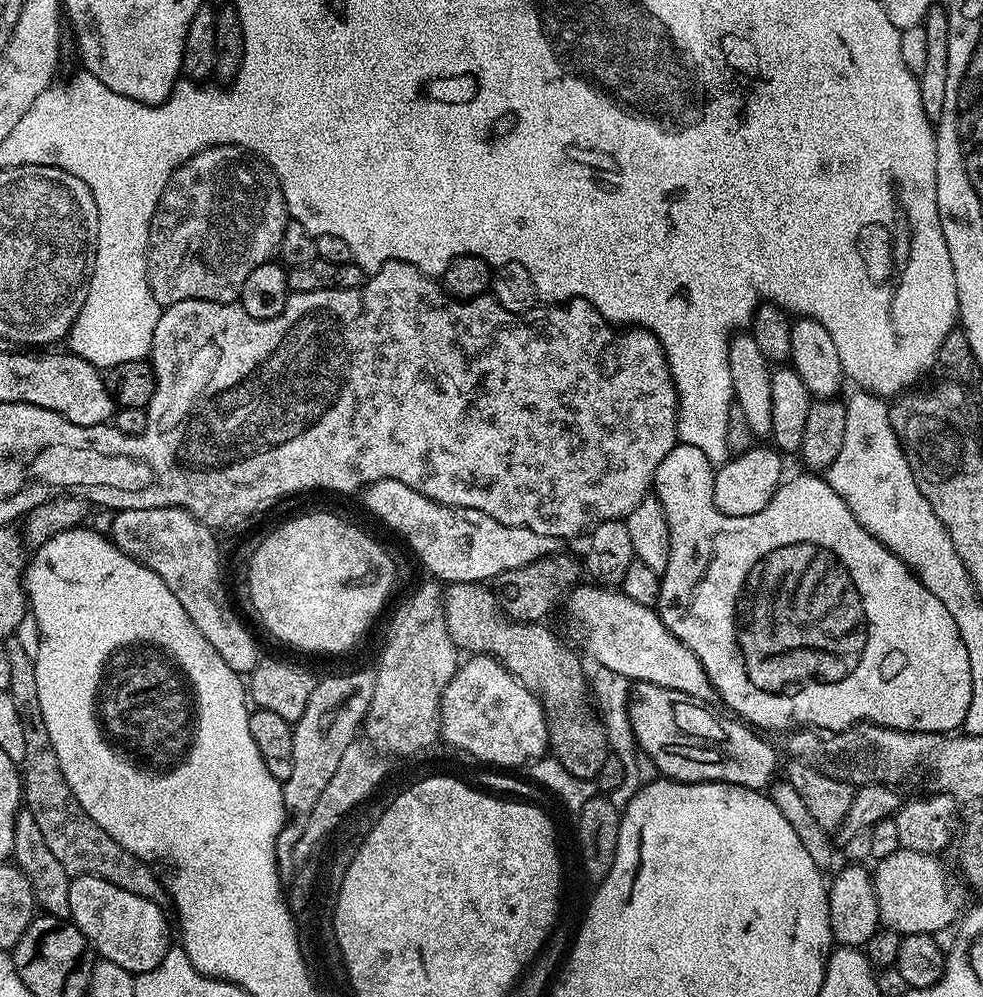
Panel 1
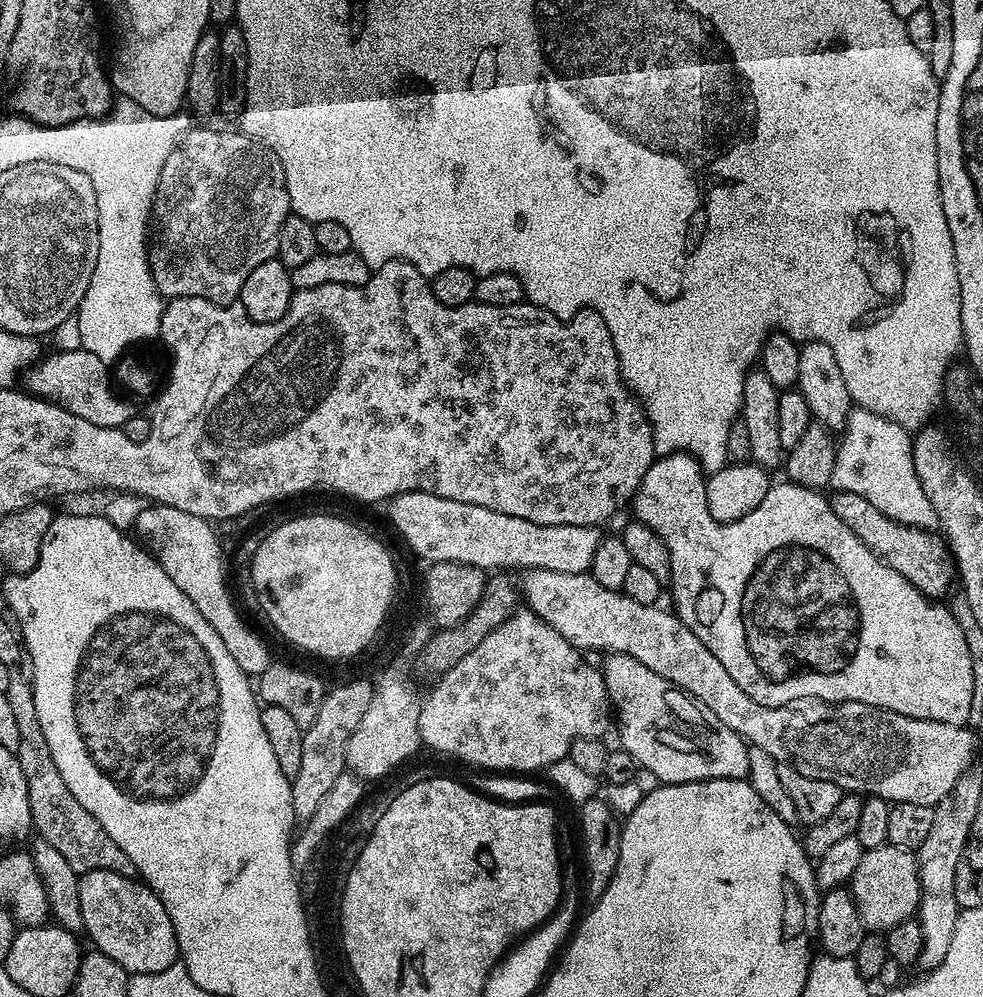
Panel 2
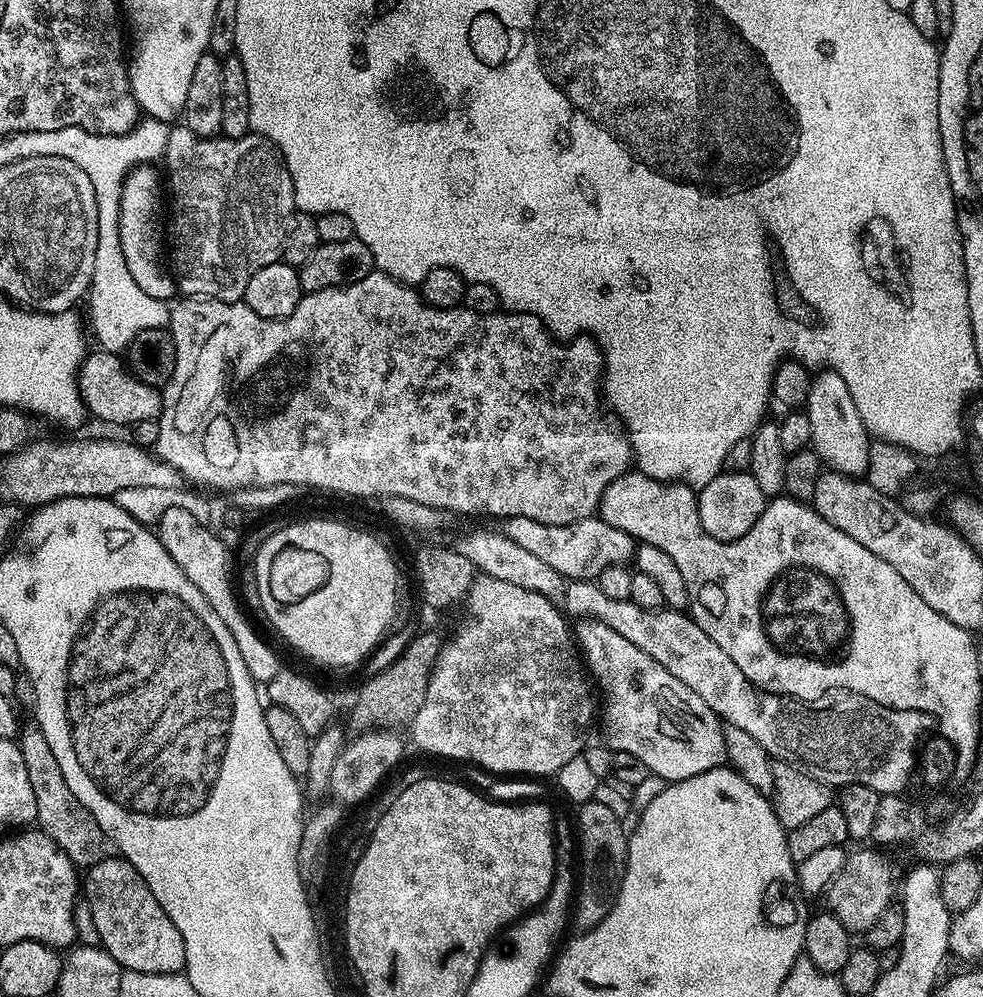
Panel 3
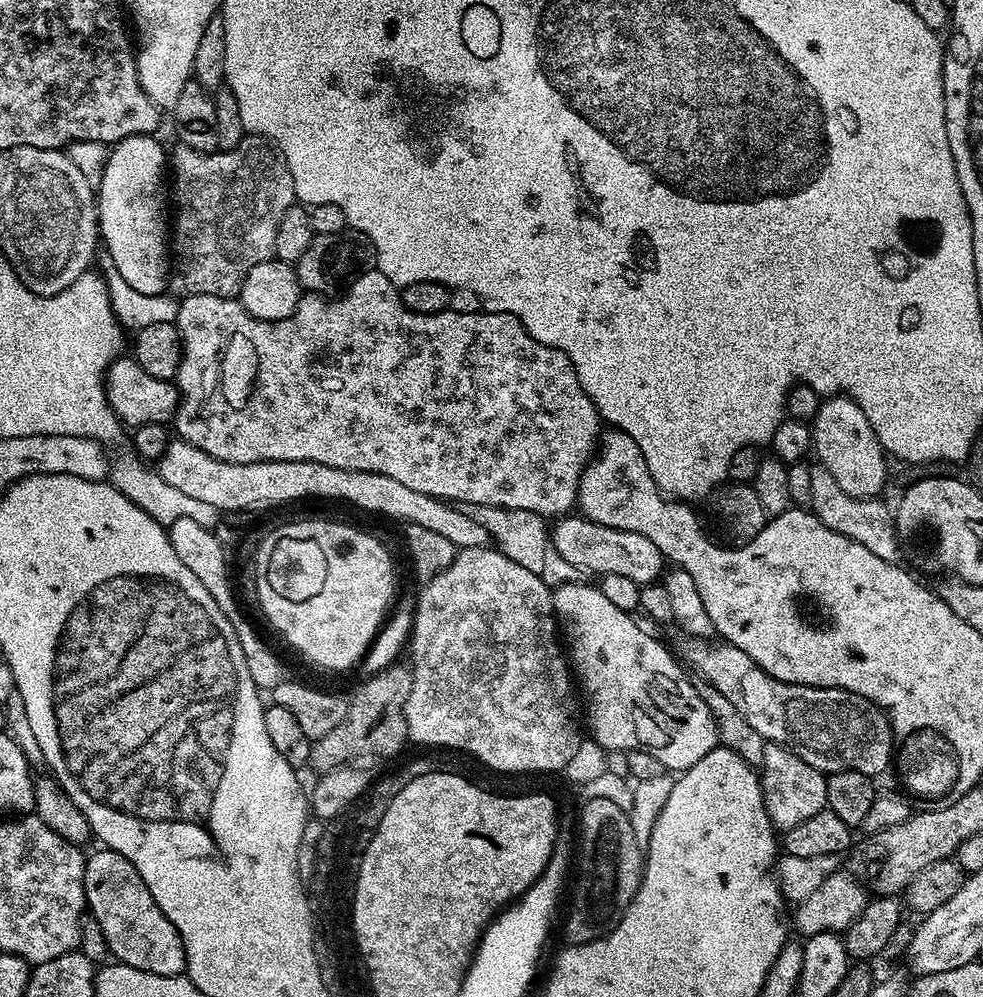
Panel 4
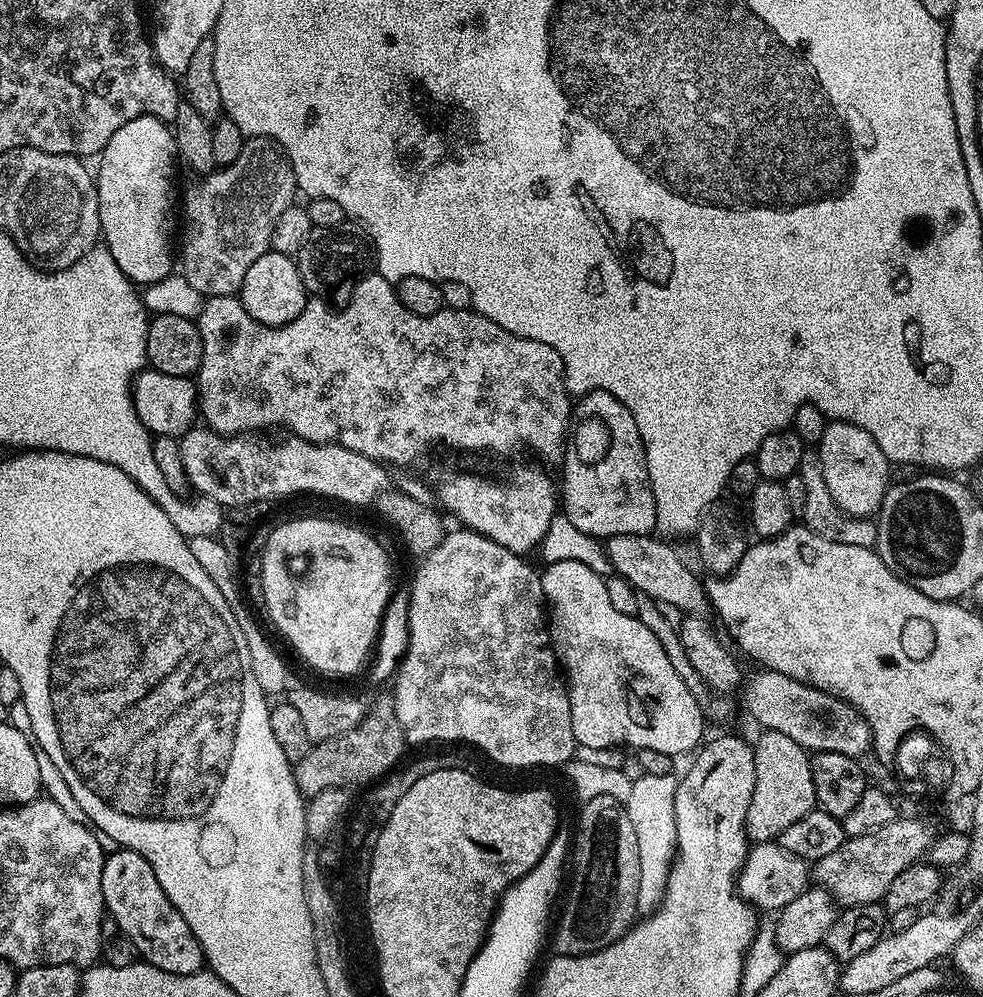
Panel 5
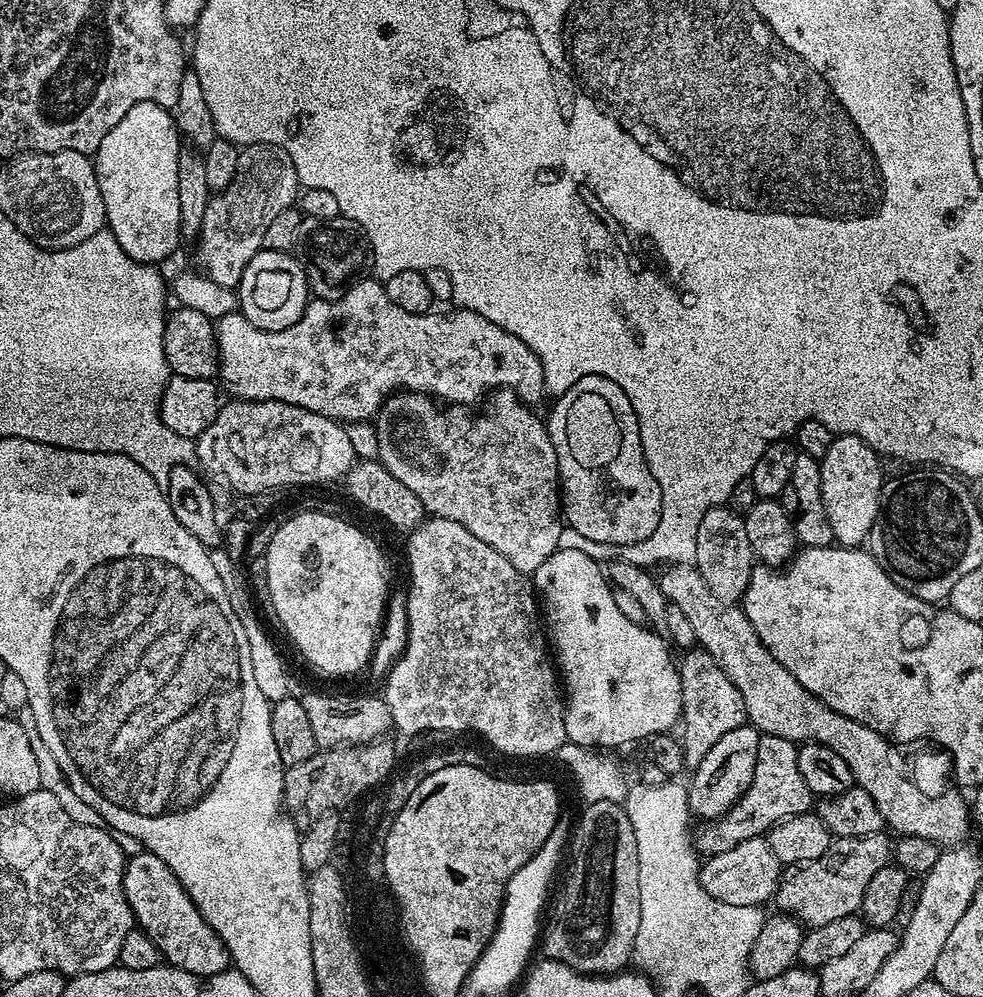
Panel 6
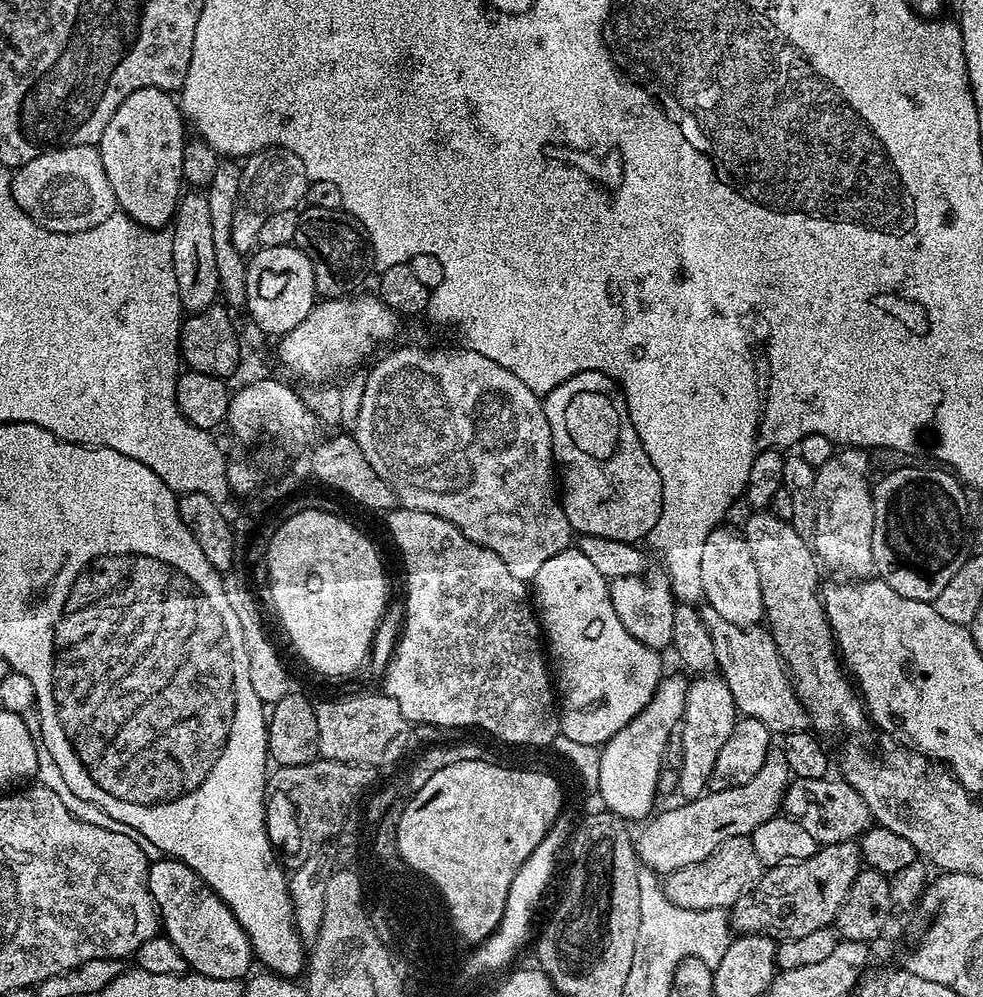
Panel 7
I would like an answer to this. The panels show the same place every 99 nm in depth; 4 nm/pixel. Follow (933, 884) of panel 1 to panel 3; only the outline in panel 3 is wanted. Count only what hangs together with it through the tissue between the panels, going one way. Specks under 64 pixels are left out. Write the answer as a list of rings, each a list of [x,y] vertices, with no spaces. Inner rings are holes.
[[[864,846],[861,852],[848,852],[845,868],[834,878],[826,891],[827,907],[846,926],[849,934],[866,934],[874,926],[882,914],[893,907],[892,899],[898,896],[898,876],[887,851],[877,850],[872,846]]]

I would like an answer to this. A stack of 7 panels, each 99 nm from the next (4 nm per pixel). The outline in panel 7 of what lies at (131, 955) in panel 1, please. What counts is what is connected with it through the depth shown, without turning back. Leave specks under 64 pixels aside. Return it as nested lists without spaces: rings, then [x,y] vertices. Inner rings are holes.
[[[175,858],[156,859],[153,859],[148,866],[148,889],[152,900],[156,903],[156,911],[160,914],[163,935],[167,936],[170,942],[177,947],[183,963],[195,975],[226,981],[243,981],[249,975],[248,967],[254,964],[254,953],[252,943],[248,940],[246,930],[242,930],[238,918],[234,918],[234,914],[228,909],[226,902],[222,902],[222,898],[218,898],[216,891],[193,868]]]

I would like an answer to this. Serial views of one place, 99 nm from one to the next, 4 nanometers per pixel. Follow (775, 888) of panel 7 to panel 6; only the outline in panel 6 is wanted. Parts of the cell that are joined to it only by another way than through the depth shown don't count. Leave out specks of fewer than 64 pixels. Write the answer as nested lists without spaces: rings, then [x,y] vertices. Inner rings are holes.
[[[878,832],[869,836],[841,836],[833,839],[826,854],[819,858],[785,867],[774,895],[774,904],[780,907],[777,909],[796,917],[808,928],[826,926],[826,922],[835,922],[837,918],[857,915],[870,878],[885,868],[893,855],[893,845],[890,840],[888,844],[886,837]]]

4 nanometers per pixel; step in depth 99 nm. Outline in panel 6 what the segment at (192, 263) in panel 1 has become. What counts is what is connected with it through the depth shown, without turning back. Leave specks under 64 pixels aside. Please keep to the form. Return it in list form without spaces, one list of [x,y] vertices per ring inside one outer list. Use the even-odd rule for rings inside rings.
[[[250,144],[241,147],[234,182],[226,190],[215,193],[206,206],[202,230],[198,237],[203,275],[218,286],[236,290],[254,254],[264,248],[266,230],[271,220],[282,210],[297,203],[302,185],[294,170],[294,162],[286,150],[273,144]]]

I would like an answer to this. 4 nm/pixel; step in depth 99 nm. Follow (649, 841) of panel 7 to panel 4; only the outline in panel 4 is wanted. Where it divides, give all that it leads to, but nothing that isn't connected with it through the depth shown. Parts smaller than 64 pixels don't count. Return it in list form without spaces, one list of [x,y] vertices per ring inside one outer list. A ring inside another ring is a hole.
[[[765,743],[764,761],[758,765],[760,787],[764,790],[766,814],[772,820],[772,827],[787,830],[798,826],[798,822],[806,822],[806,818],[814,818],[814,814],[825,811],[826,782],[828,776],[814,770],[814,766],[806,766],[798,754],[794,754],[781,744]]]

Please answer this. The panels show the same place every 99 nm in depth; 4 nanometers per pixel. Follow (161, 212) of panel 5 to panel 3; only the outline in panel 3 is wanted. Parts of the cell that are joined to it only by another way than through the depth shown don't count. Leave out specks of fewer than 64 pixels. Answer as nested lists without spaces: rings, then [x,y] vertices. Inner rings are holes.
[[[138,164],[124,178],[124,184],[120,188],[121,200],[120,209],[118,210],[118,256],[122,261],[122,266],[130,274],[130,278],[134,278],[134,282],[138,282],[138,287],[146,294],[150,294],[150,298],[158,298],[159,300],[168,302],[173,299],[172,295],[177,295],[178,289],[173,273],[166,267],[166,236],[160,233],[160,207],[165,207],[166,192],[162,187],[162,176],[155,172],[152,164]]]

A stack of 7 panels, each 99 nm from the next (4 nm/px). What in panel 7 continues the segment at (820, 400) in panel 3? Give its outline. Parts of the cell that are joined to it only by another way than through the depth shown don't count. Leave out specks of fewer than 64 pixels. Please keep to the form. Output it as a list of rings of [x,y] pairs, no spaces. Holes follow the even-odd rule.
[[[860,446],[841,447],[833,451],[826,466],[816,469],[814,478],[816,529],[810,543],[817,561],[825,569],[841,572],[844,578],[864,578],[873,571],[874,506],[870,480],[868,484],[867,455]]]

